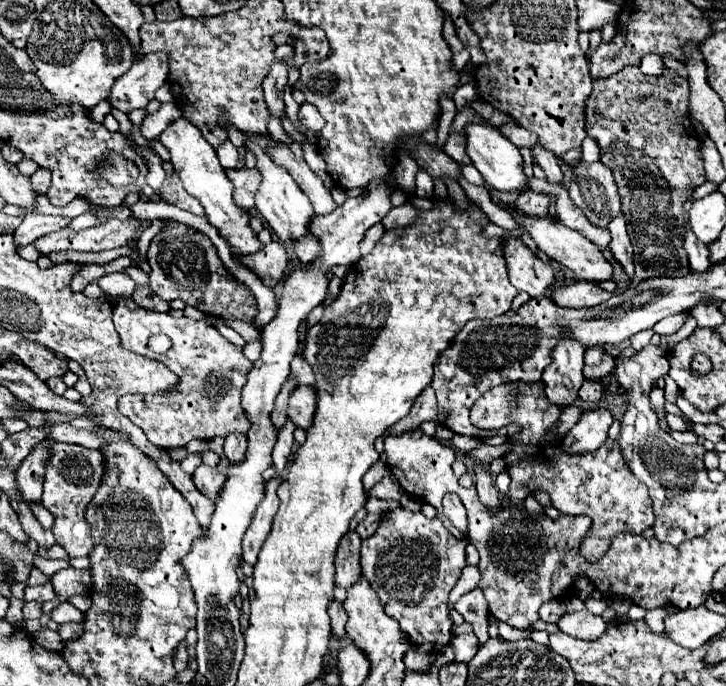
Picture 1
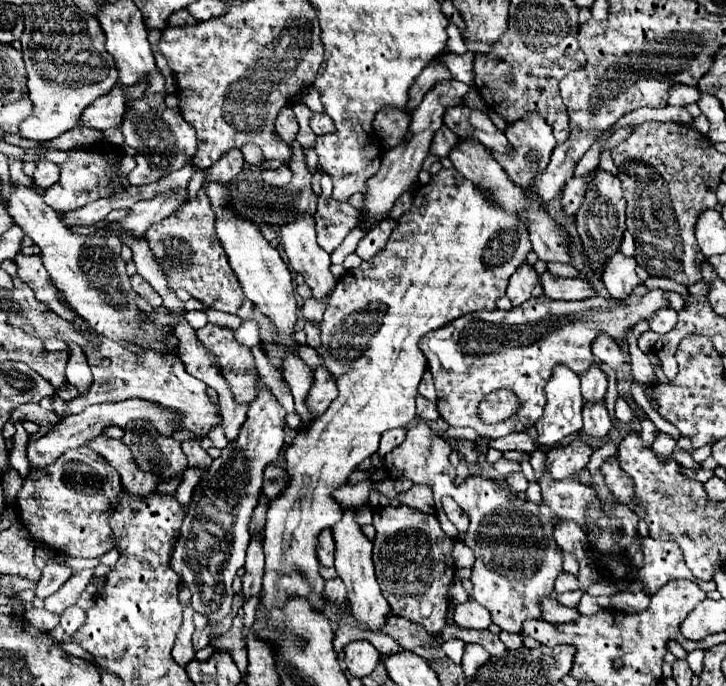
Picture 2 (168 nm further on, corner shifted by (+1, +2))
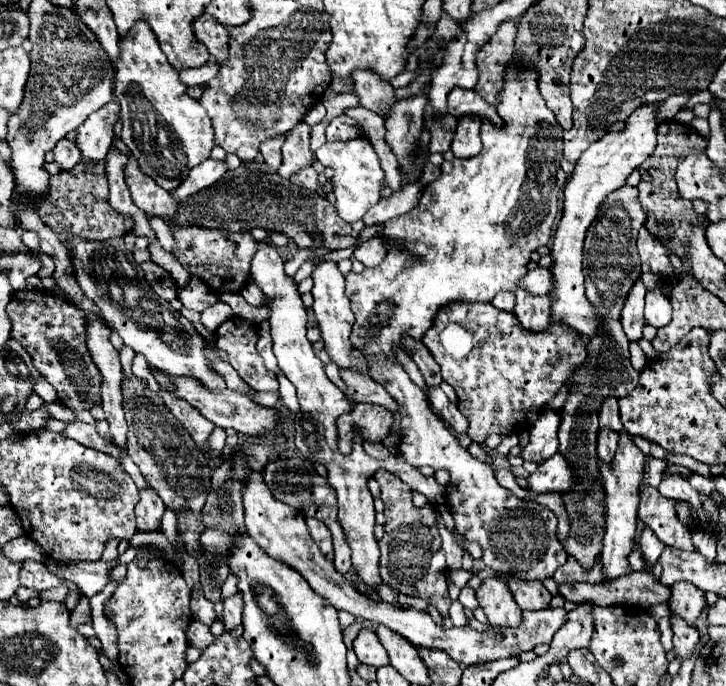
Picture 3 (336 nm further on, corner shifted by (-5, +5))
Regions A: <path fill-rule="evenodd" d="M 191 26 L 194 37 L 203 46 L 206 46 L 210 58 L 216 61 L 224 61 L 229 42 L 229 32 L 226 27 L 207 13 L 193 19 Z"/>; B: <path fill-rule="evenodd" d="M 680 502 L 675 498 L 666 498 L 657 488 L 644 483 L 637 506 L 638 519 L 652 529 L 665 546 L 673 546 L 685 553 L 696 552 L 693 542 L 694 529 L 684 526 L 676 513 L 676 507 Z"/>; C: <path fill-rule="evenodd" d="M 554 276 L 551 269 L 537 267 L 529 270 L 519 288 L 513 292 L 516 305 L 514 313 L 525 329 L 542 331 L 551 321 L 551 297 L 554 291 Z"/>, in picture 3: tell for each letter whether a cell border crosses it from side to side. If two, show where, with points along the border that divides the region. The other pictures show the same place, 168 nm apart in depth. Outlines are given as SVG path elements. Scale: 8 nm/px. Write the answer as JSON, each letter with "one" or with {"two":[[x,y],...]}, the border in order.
{"A":"one","B":"one","C":{"two":[[519,287],[523,286],[531,293],[547,294],[549,296]]}}

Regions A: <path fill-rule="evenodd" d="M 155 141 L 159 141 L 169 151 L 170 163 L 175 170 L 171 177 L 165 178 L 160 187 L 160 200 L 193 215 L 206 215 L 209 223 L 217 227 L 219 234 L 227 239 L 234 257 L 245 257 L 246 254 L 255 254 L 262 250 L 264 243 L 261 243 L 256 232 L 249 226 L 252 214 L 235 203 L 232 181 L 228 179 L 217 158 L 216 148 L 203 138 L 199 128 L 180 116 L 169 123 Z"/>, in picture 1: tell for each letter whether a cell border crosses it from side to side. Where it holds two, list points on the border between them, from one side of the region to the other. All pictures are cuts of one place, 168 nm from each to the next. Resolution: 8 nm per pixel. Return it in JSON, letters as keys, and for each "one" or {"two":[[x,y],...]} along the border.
{"A":{"two":[[174,172],[178,175],[182,187],[200,204],[205,214]]}}

